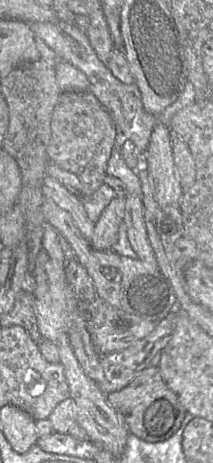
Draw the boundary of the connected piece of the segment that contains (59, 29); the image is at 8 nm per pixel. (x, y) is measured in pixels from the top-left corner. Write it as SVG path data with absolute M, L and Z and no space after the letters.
M58 20L56 22L31 22L28 24L36 37L45 42L60 60L69 62L87 76L89 91L108 110L115 123L116 138L114 146L117 151L121 150L126 140L131 140L137 147L137 155L139 157L145 156L154 127L159 122L169 125L170 120L177 112L196 102L195 87L191 82L187 81L179 98L172 105L165 108L159 116L153 115L145 110L141 93L136 83L124 84L118 80L112 74L108 65L97 56L87 33L75 23Z

